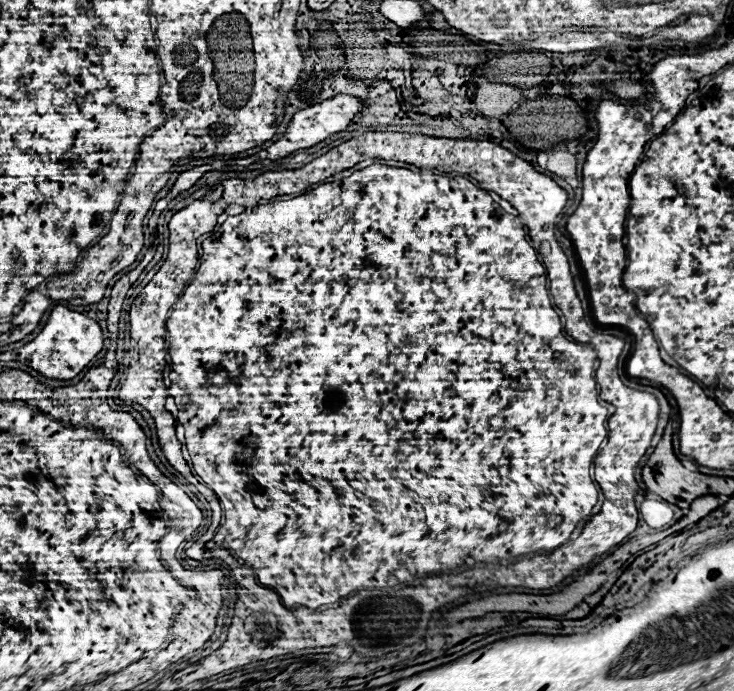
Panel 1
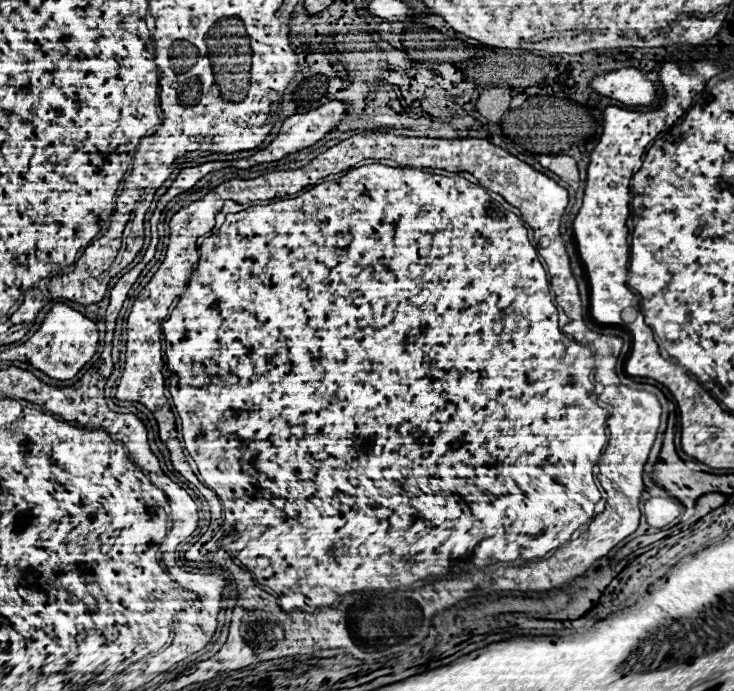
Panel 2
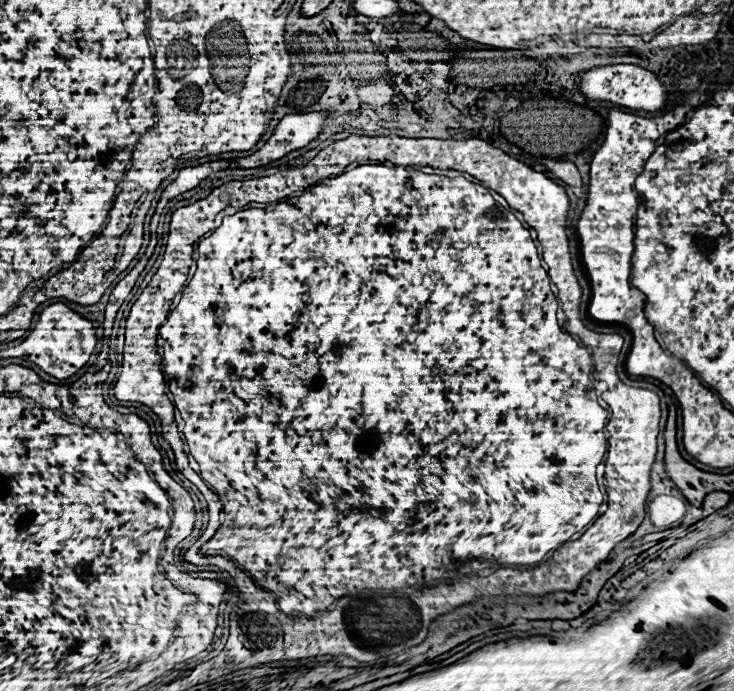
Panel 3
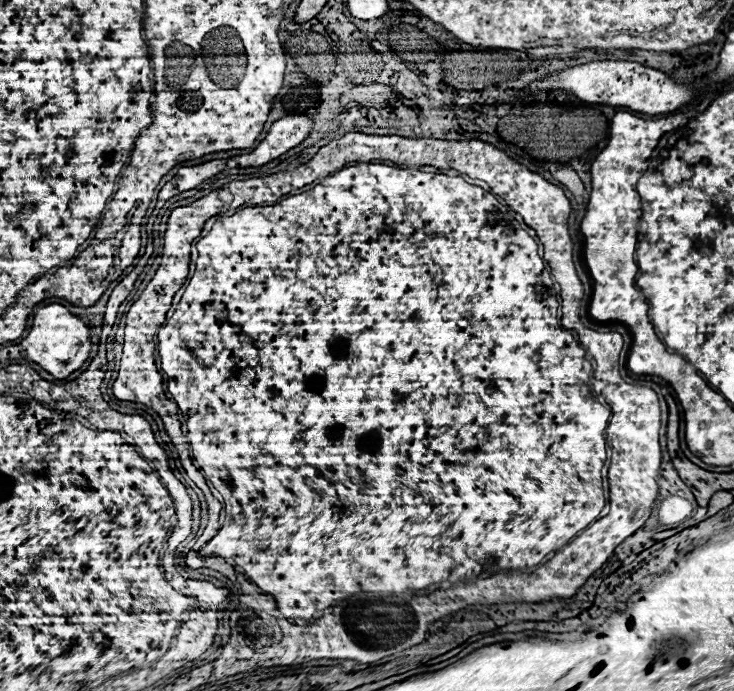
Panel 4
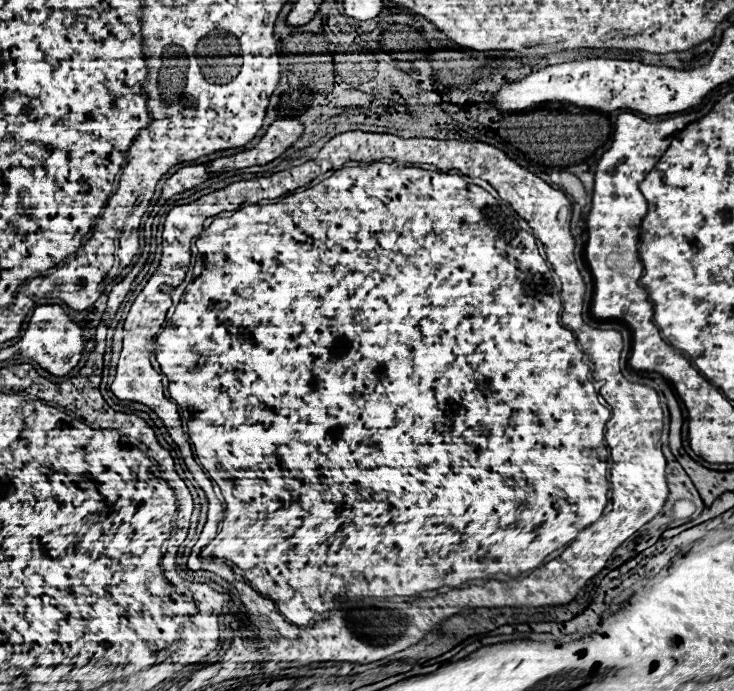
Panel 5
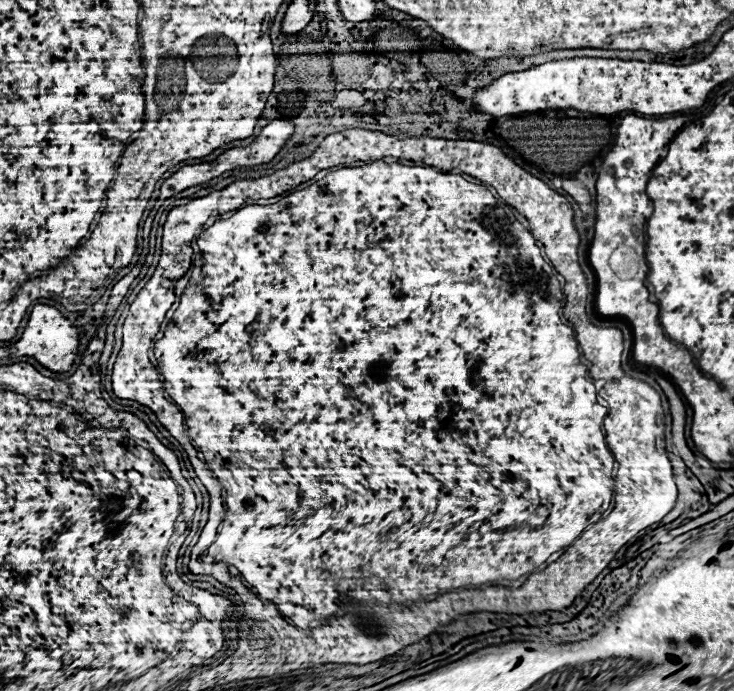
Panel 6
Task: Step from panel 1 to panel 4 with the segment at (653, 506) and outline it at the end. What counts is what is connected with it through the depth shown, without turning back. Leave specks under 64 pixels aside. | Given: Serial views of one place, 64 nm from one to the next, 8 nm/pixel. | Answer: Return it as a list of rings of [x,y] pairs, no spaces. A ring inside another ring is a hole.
[[[666,498],[658,504],[660,508],[660,522],[662,524],[672,524],[672,522],[682,522],[686,520],[688,516],[692,516],[694,512],[694,506],[684,500],[684,498]],[[688,504],[688,506],[686,506]]]

